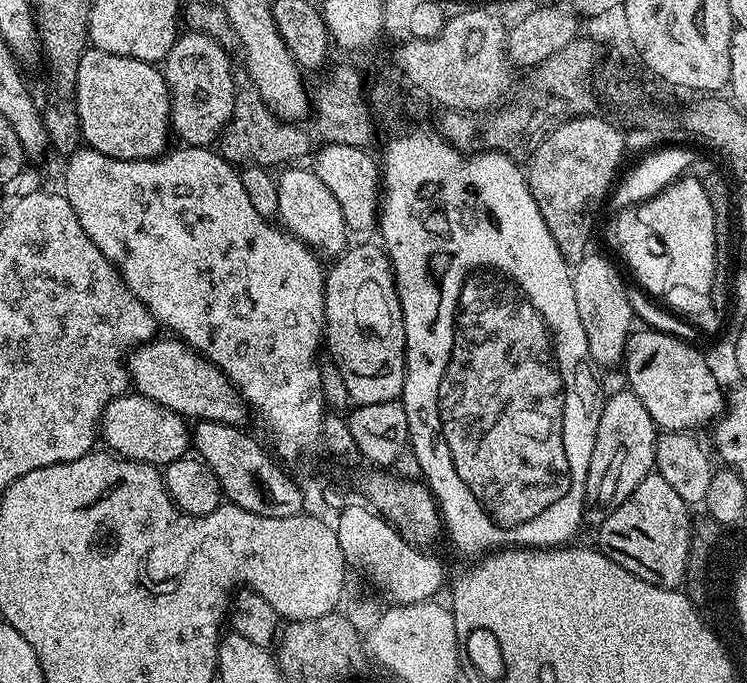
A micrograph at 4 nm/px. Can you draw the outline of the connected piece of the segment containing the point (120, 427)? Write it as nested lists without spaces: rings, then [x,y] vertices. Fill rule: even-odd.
[[[129,390],[108,403],[100,419],[98,436],[107,451],[123,456],[125,460],[157,466],[166,466],[189,455],[192,443],[190,424],[185,417],[135,390]]]

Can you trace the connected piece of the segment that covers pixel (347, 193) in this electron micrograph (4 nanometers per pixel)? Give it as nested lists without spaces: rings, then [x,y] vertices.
[[[325,143],[324,148],[316,152],[314,171],[323,185],[334,194],[342,218],[346,218],[346,226],[353,233],[360,232],[377,223],[378,209],[382,199],[382,177],[377,157],[372,157],[368,150],[358,146],[342,146]]]

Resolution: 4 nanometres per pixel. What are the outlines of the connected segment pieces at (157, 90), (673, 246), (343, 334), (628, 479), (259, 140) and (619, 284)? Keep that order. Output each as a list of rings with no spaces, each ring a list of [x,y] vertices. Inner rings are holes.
[[[88,47],[78,62],[76,105],[83,143],[95,152],[119,160],[150,160],[169,147],[168,83],[155,64]]]
[[[685,174],[680,179],[675,180],[670,186],[666,186],[658,194],[654,194],[648,200],[643,200],[641,204],[635,204],[629,208],[619,209],[616,215],[616,244],[620,247],[620,252],[624,255],[626,263],[632,267],[632,272],[636,275],[635,283],[652,298],[659,298],[665,305],[674,306],[677,304],[679,311],[684,314],[691,313],[693,310],[701,307],[708,299],[711,292],[711,286],[716,277],[716,227],[714,226],[714,210],[710,206],[710,198],[706,198],[706,190],[704,189],[704,181],[698,175]]]
[[[379,243],[356,244],[335,257],[333,268],[327,269],[324,277],[324,340],[326,341],[326,352],[332,361],[337,364],[343,381],[346,382],[346,389],[349,390],[349,398],[353,405],[369,404],[370,402],[390,402],[400,400],[404,390],[404,315],[400,299],[396,293],[396,274],[392,271],[392,264],[388,261],[388,253],[384,251]]]
[[[631,390],[614,394],[603,401],[598,418],[598,434],[594,438],[594,454],[590,454],[590,470],[586,474],[587,507],[596,515],[603,517],[613,508],[622,506],[634,486],[642,482],[653,471],[656,463],[656,423],[646,414],[646,406],[638,402]]]
[[[241,87],[236,93],[232,123],[220,133],[218,151],[233,166],[258,164],[261,168],[271,169],[272,164],[280,164],[287,158],[288,147],[292,144],[292,128],[291,123],[281,122],[272,115],[255,88]]]
[[[589,252],[582,262],[573,267],[572,285],[578,316],[586,331],[593,363],[602,368],[617,365],[624,357],[625,346],[633,327],[631,324],[634,323],[626,285],[616,273],[615,266],[606,257],[595,252]]]

